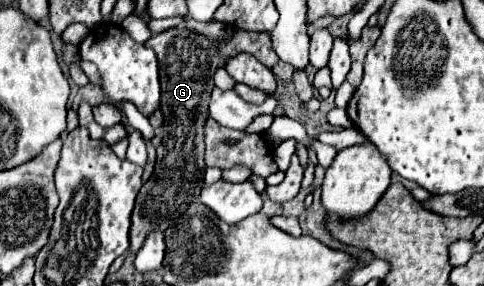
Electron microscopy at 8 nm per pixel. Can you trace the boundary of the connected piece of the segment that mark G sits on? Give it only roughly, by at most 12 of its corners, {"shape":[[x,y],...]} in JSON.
{"shape":[[185,27],[151,35],[165,115],[129,253],[203,189],[213,73],[239,51],[273,69],[269,33],[215,45]]}

